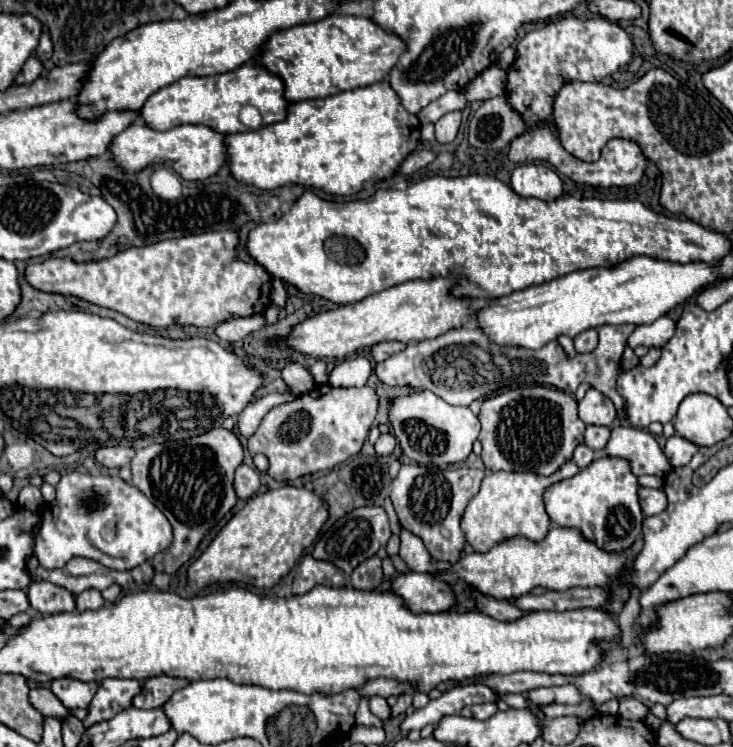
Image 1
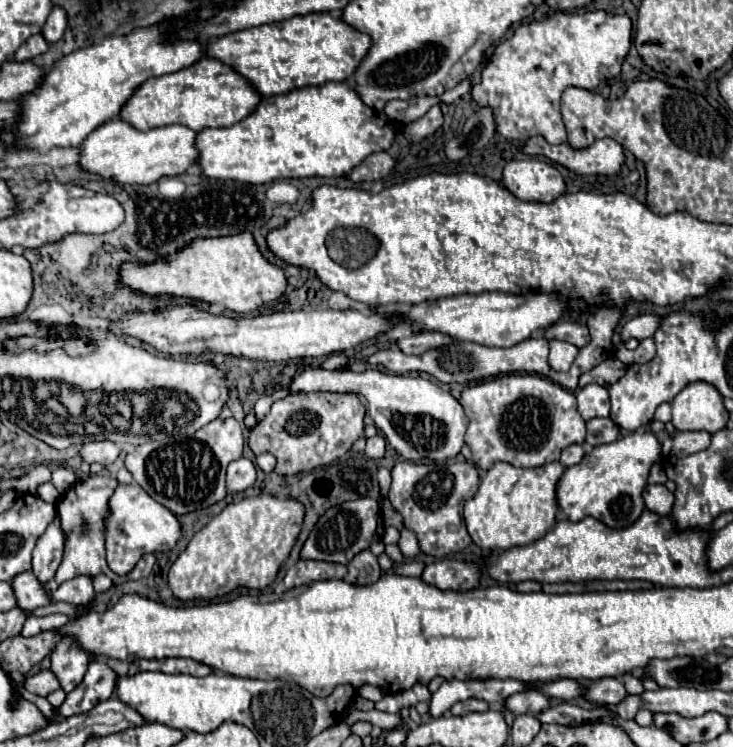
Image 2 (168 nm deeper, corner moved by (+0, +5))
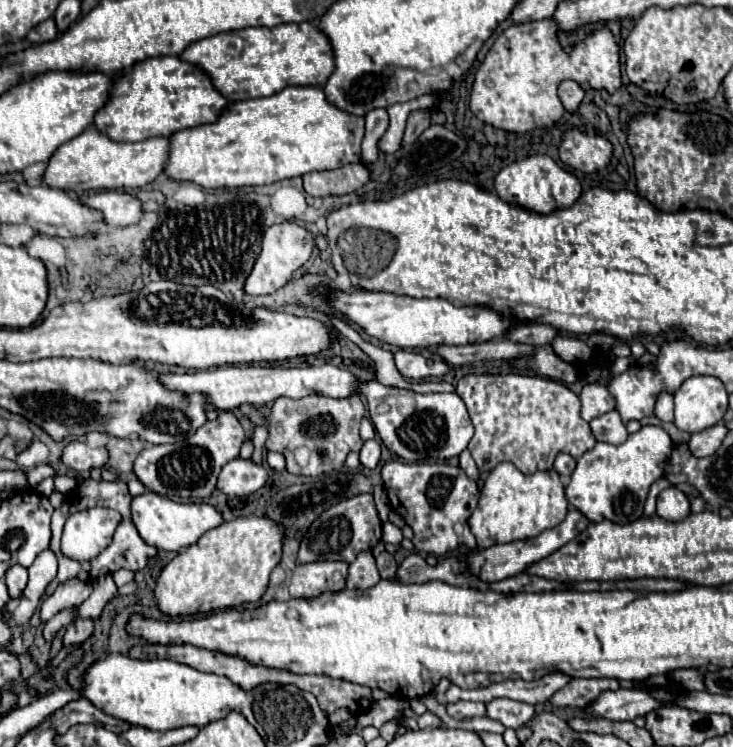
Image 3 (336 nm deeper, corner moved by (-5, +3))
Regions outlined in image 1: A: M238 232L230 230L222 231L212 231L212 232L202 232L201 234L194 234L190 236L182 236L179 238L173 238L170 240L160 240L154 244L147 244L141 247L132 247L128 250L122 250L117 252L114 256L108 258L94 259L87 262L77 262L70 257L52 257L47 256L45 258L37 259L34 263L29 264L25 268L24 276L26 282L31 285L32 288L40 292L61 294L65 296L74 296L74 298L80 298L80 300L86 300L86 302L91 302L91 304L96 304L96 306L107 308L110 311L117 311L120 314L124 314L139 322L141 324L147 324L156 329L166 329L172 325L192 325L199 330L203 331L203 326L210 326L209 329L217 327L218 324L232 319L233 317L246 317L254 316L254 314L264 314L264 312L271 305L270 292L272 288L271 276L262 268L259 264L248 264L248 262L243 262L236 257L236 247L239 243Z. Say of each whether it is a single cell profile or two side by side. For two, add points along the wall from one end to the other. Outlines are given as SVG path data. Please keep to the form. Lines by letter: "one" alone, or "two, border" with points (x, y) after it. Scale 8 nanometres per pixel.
A: one

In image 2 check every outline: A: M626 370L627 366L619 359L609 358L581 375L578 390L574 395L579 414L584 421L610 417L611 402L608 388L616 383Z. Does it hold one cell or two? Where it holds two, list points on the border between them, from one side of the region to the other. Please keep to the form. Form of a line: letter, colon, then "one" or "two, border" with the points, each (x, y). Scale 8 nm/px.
A: two, border (578, 388), (590, 382), (607, 388)

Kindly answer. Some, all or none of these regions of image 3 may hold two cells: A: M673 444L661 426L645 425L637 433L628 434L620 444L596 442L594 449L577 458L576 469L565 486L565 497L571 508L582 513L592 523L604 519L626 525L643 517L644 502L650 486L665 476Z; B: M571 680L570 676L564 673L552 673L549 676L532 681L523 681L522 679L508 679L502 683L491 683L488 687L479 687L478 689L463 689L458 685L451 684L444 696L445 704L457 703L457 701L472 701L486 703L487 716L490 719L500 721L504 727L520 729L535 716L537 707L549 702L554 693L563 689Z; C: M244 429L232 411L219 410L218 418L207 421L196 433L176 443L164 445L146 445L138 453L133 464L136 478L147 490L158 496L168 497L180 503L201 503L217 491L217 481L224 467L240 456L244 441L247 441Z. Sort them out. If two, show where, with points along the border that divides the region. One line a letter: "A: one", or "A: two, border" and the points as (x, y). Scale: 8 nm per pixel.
A: one
B: two, border (486, 703), (498, 697), (506, 697), (533, 704), (536, 707)
C: one

